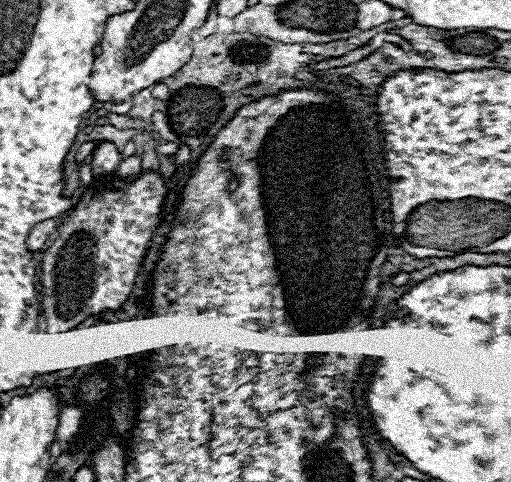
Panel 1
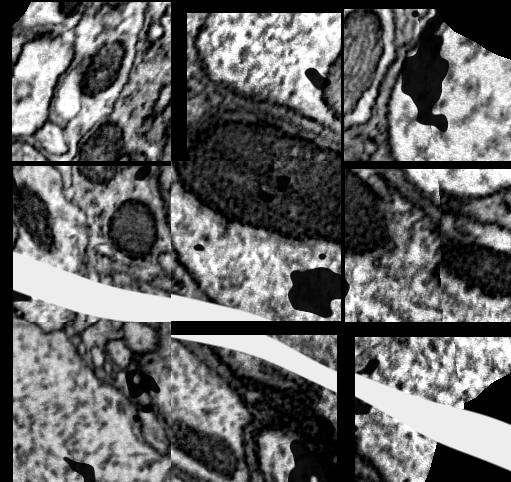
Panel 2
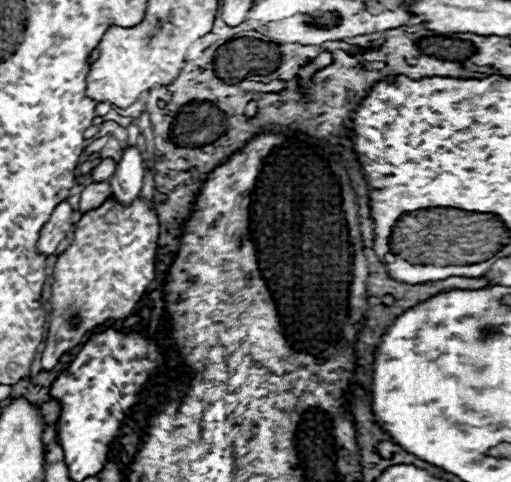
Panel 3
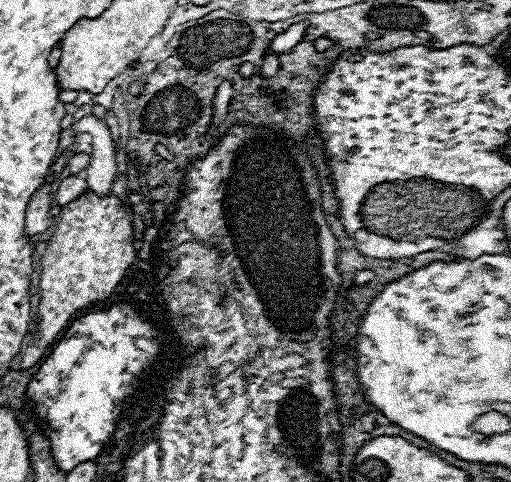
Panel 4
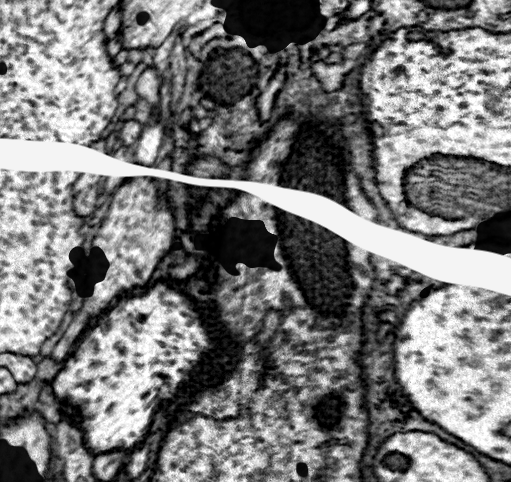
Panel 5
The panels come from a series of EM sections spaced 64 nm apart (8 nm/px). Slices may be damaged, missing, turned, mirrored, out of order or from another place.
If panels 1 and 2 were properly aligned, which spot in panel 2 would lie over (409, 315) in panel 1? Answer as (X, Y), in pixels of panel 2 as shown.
(409, 150)

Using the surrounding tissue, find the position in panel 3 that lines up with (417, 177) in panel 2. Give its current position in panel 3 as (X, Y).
(385, 351)

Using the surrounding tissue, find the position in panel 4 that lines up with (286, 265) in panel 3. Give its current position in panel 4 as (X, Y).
(265, 245)

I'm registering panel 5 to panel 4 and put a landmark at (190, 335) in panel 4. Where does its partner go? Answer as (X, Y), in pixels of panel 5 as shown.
(227, 332)

